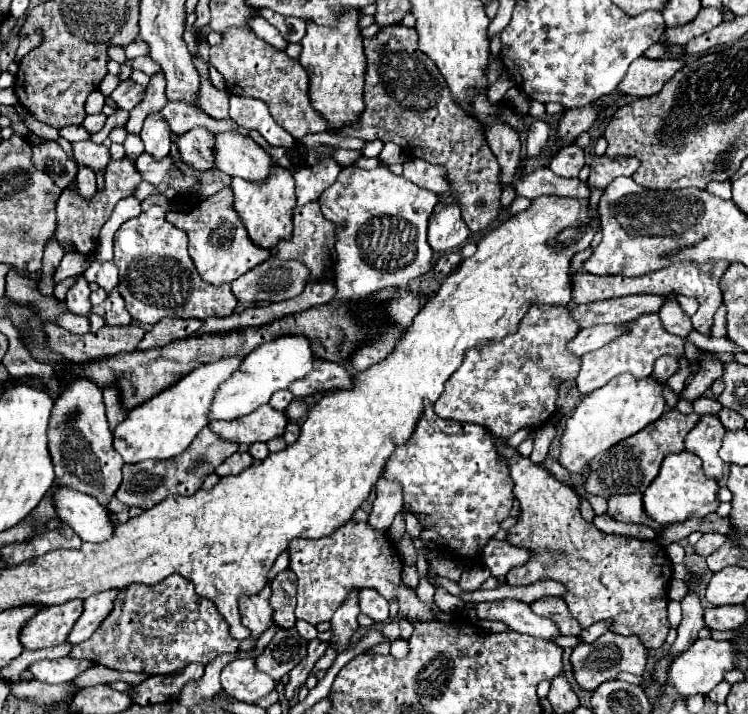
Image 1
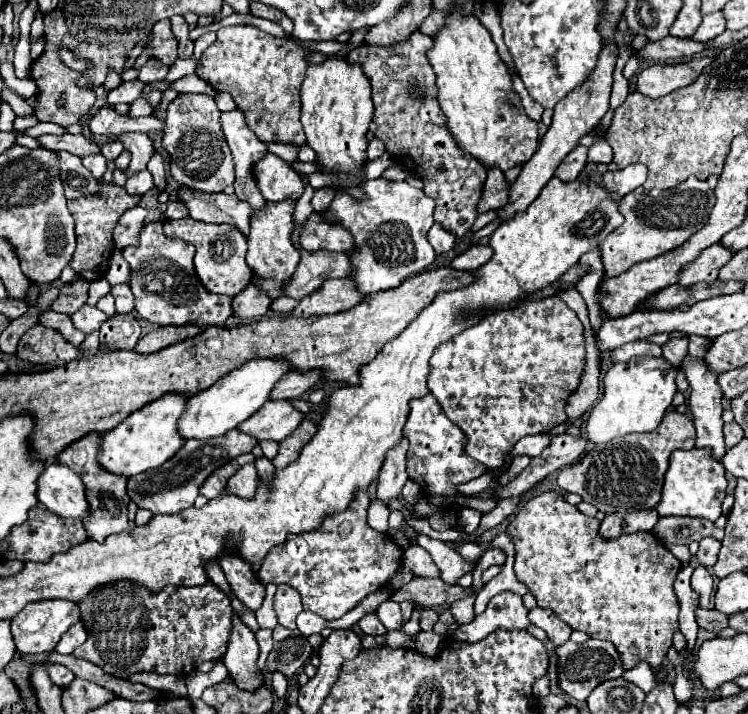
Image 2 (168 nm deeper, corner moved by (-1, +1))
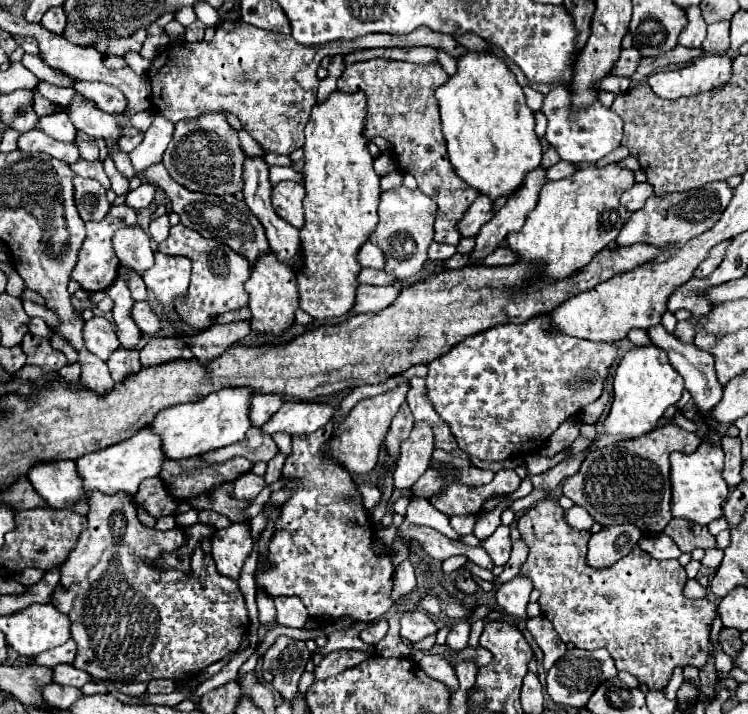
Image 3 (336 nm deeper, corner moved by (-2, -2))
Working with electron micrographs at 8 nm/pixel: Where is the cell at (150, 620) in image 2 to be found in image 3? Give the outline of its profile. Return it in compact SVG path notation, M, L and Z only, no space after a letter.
M93 492L89 500L89 528L79 536L71 556L59 568L59 588L51 594L51 604L69 616L71 640L77 644L73 666L91 674L93 678L111 680L117 684L147 682L169 678L177 684L187 684L207 666L223 660L239 650L249 626L245 598L235 580L217 572L215 562L199 544L191 554L191 572L163 570L155 564L167 552L175 552L187 544L183 528L159 532L147 528L137 520L131 496L119 492L107 496Z

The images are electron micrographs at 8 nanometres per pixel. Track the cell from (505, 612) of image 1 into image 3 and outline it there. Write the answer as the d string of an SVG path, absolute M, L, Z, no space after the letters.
M515 576L513 580L505 582L499 590L497 590L497 604L517 616L517 618L523 618L527 616L525 614L525 606L529 604L529 594L533 590L533 584L527 576Z

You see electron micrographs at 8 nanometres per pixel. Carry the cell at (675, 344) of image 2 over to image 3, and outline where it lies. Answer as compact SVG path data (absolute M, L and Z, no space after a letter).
M687 320L683 322L677 322L677 328L675 328L675 336L683 342L693 342L693 336L695 336L695 330L691 328L691 324L687 324Z

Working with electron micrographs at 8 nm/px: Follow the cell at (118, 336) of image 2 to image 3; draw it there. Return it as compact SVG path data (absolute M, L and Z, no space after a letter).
M119 348L115 350L109 360L107 360L107 366L111 370L111 376L115 382L123 382L127 376L135 374L141 370L141 364L139 364L139 352L137 350L125 350L125 348Z

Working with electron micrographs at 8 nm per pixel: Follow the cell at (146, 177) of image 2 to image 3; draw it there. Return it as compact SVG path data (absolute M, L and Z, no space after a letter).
M141 184L137 190L131 190L127 194L127 206L131 206L133 210L139 210L139 208L145 208L151 204L155 196L155 186L151 184Z

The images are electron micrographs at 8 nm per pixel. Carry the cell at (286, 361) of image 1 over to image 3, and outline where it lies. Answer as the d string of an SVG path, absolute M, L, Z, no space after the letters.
M223 388L207 398L189 404L175 404L165 408L155 416L149 424L153 432L161 438L161 448L167 460L183 460L201 456L203 452L211 452L235 442L241 442L245 432L251 428L249 420L249 404L253 392L249 388Z

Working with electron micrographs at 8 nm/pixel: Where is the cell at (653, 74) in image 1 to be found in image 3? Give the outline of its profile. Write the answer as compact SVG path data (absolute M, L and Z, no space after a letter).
M701 56L685 68L655 72L649 76L647 82L659 98L675 100L681 96L695 96L699 92L711 92L715 88L721 88L721 84L727 84L729 78L731 78L731 58L729 56Z

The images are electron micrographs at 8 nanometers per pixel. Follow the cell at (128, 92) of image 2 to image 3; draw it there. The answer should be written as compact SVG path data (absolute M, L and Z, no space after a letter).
M81 82L81 84L75 84L75 90L81 92L83 96L95 100L95 104L103 112L109 112L109 114L123 112L123 108L127 106L123 92L119 92L117 88L103 84L103 82Z

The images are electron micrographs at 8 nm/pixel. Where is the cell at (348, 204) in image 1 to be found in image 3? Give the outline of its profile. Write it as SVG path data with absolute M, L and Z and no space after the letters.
M405 186L381 192L379 200L379 224L371 234L371 242L375 242L387 258L385 272L403 280L407 276L415 276L423 270L427 262L427 248L433 242L433 220L435 220L437 204L419 190L409 190Z

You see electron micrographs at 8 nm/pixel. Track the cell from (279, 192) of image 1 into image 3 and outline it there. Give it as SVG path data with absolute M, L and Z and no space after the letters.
M273 252L259 256L257 264L251 270L251 280L247 280L245 290L249 292L249 308L251 308L251 330L255 334L273 334L281 336L295 324L295 310L299 308L297 298L297 280L295 270L275 258Z

